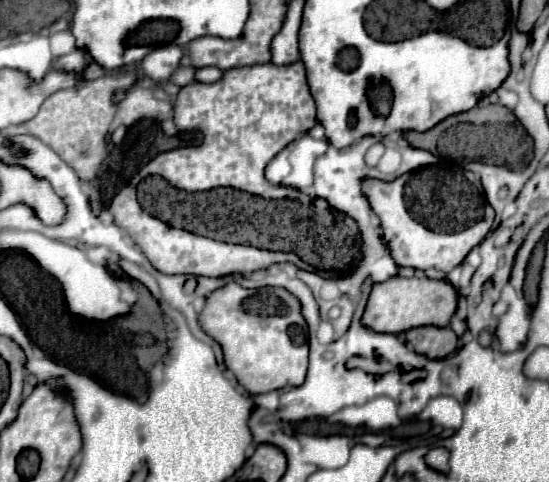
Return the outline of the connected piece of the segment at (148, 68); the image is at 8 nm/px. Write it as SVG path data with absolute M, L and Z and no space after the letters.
M164 45L164 47L152 49L150 55L146 55L146 59L142 61L144 75L148 75L160 83L168 81L180 69L182 55L184 53L178 45Z

